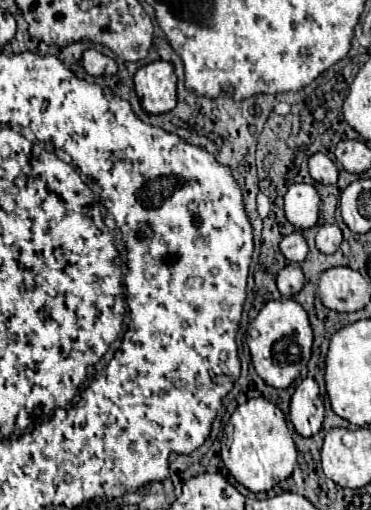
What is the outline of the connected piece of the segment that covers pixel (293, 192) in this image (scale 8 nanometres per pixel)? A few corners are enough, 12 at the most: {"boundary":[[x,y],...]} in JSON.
{"boundary":[[292,184],[284,196],[296,230],[318,222],[320,196],[312,184]]}

